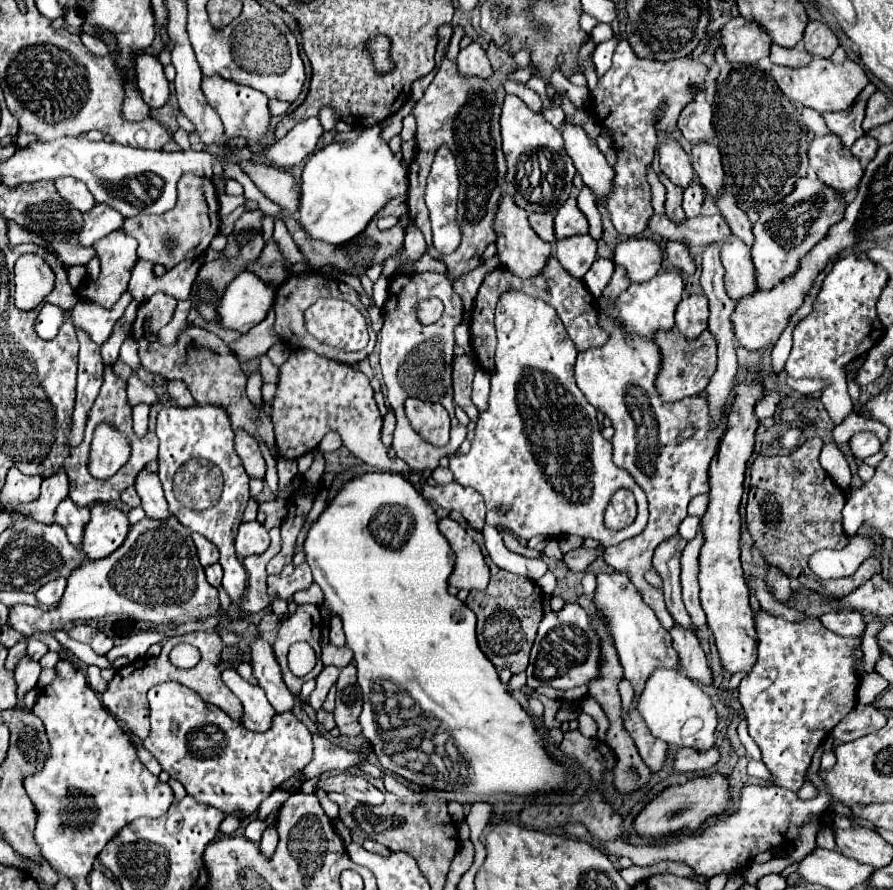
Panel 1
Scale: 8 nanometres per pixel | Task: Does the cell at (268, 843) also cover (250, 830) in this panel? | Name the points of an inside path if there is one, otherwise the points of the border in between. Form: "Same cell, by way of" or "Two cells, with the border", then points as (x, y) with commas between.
Two cells, with the border (259, 844), (261, 842), (261, 837), (263, 837), (265, 829), (267, 829), (267, 827), (269, 827), (269, 825), (272, 822)

